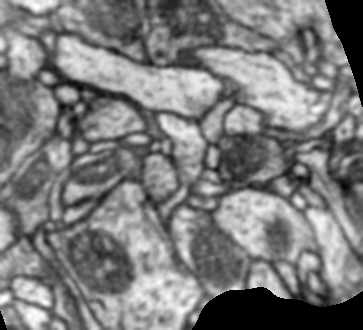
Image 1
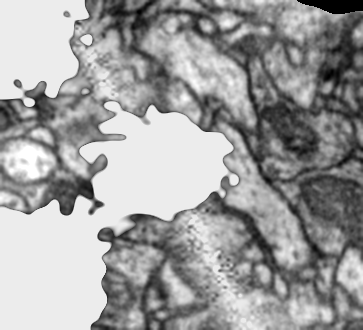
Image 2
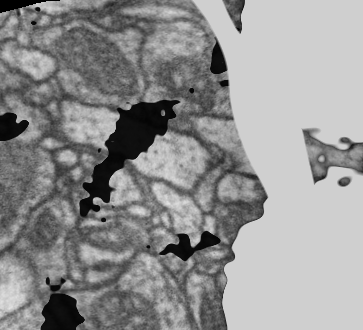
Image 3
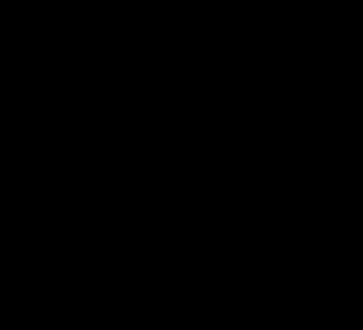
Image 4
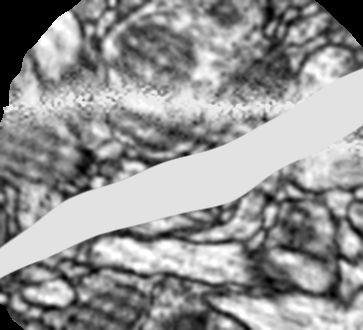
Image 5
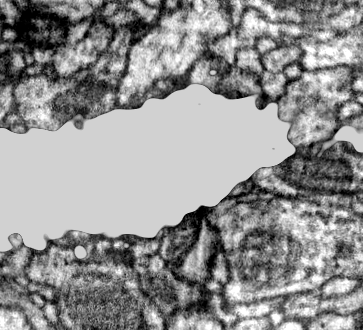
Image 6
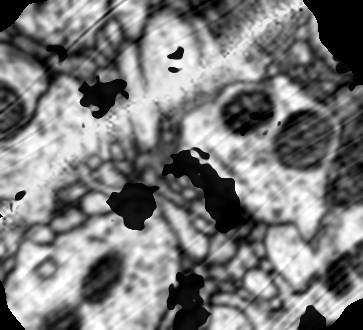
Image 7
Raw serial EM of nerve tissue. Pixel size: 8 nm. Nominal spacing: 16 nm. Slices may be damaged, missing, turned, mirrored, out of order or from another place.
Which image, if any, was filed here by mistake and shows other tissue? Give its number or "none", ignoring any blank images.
7

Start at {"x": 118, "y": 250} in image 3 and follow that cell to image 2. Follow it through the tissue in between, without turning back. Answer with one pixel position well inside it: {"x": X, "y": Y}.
{"x": 189, "y": 276}

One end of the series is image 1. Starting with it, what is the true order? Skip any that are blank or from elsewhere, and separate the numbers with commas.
1, 3, 2, 6, 5

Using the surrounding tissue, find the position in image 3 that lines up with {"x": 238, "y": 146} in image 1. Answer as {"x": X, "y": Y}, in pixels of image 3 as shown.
{"x": 235, "y": 213}

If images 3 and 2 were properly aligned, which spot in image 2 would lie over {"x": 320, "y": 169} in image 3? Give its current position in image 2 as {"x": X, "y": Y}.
{"x": 172, "y": 70}

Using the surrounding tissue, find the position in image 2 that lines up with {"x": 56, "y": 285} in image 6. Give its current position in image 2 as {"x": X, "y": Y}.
{"x": 307, "y": 326}

